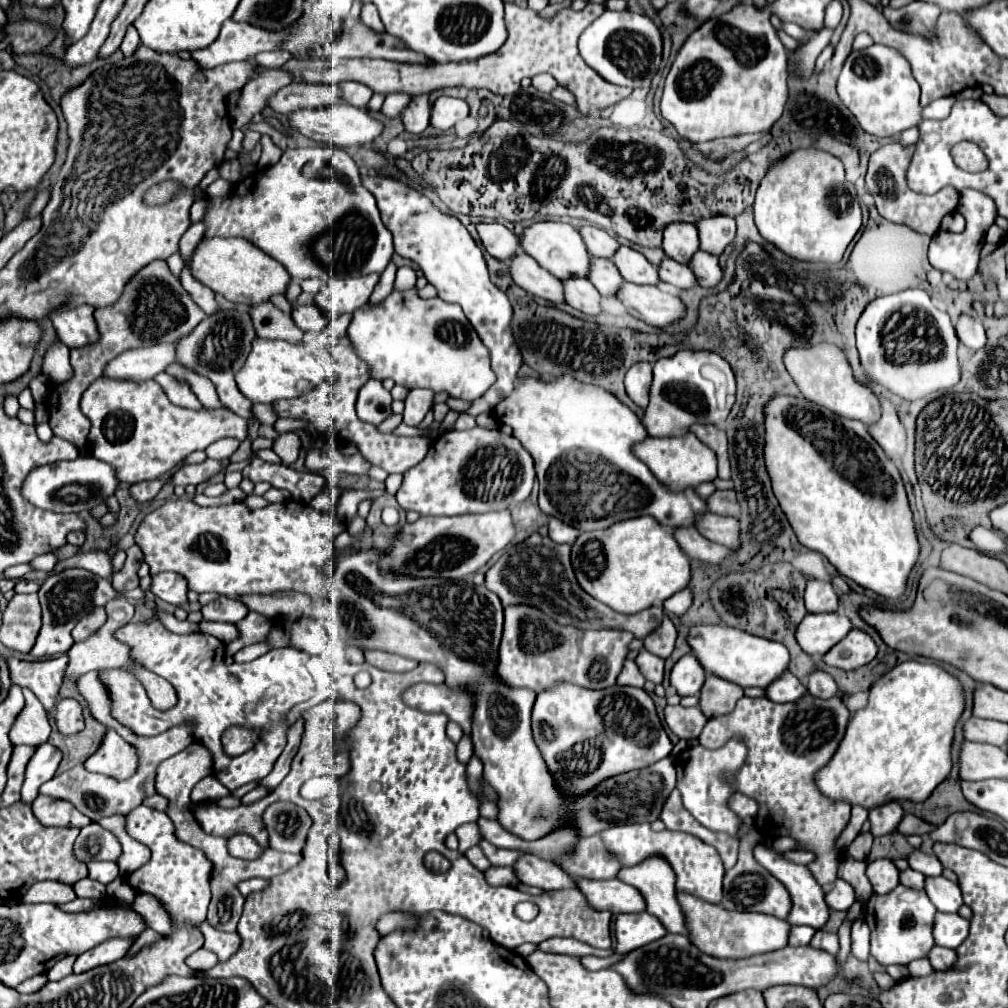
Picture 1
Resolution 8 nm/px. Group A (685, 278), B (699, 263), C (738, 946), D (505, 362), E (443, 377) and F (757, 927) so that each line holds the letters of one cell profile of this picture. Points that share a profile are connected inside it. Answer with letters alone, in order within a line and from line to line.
A
B
C F
D
E

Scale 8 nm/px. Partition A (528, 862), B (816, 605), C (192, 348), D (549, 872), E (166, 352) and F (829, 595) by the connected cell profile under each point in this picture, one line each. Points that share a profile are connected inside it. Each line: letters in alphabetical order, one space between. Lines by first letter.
A D
B F
C
E

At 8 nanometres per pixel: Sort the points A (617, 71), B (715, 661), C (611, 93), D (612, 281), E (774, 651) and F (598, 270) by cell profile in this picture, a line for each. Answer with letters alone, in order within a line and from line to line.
A
B E
C
D F

